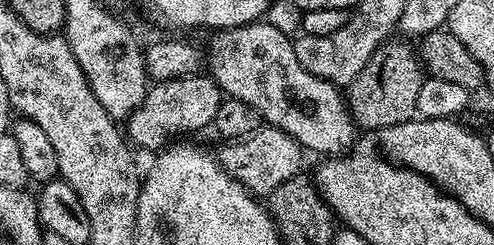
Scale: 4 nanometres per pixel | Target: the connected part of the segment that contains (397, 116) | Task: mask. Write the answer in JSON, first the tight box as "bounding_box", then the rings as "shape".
{"bounding_box":[347,38,426,129],"shape":[[[404,38],[389,39],[372,55],[370,62],[362,66],[362,74],[358,74],[358,78],[347,85],[348,110],[352,113],[352,121],[356,123],[357,129],[398,126],[417,115],[418,90],[422,90],[426,73],[417,49],[408,44],[411,43]]]}

